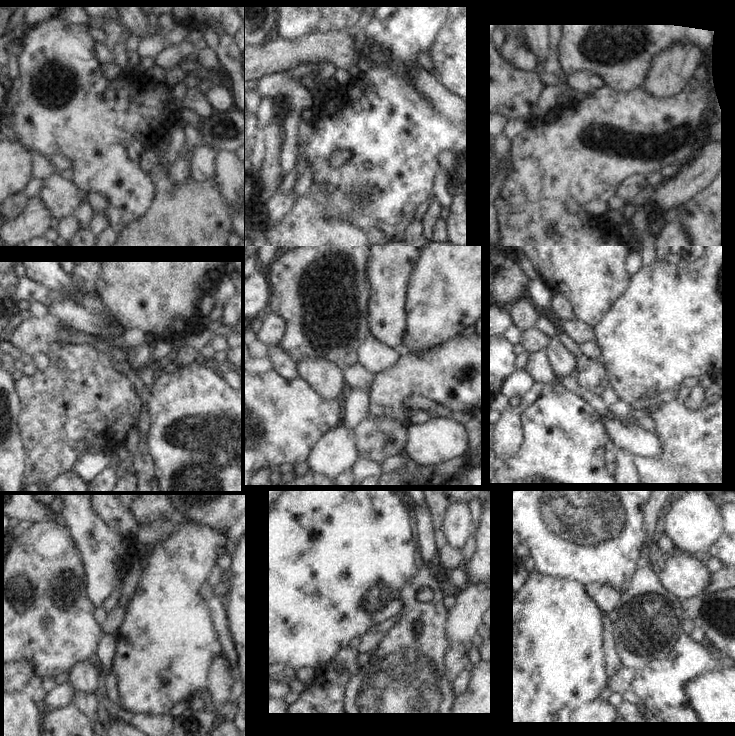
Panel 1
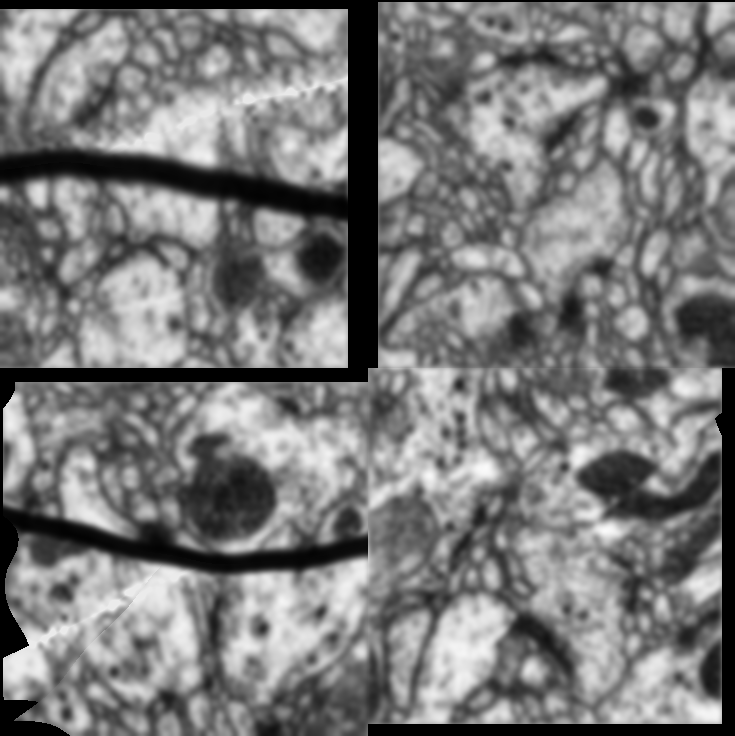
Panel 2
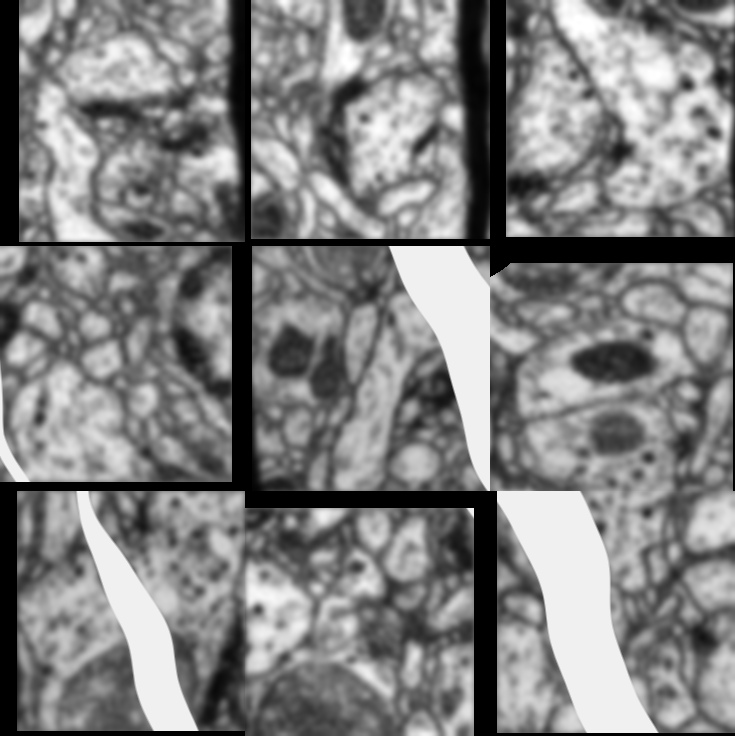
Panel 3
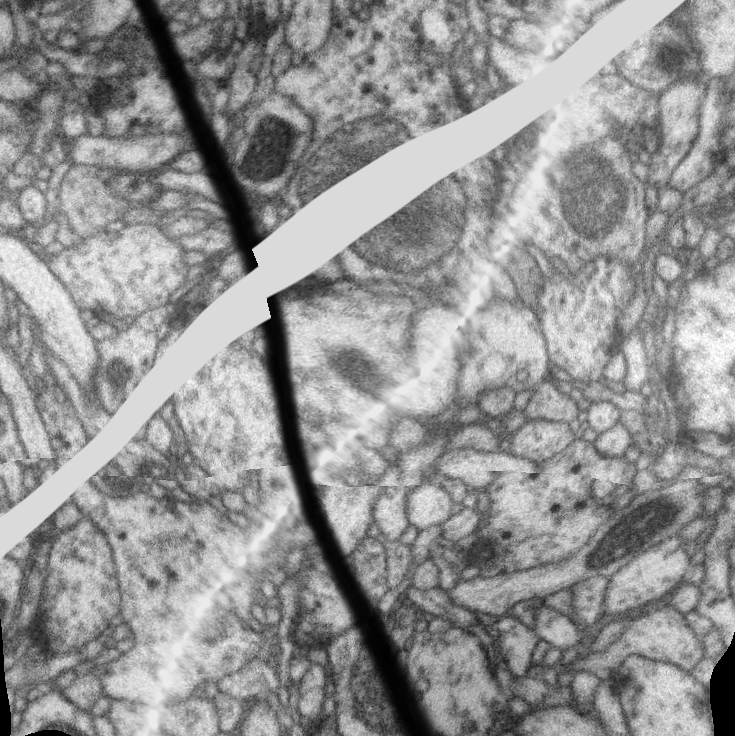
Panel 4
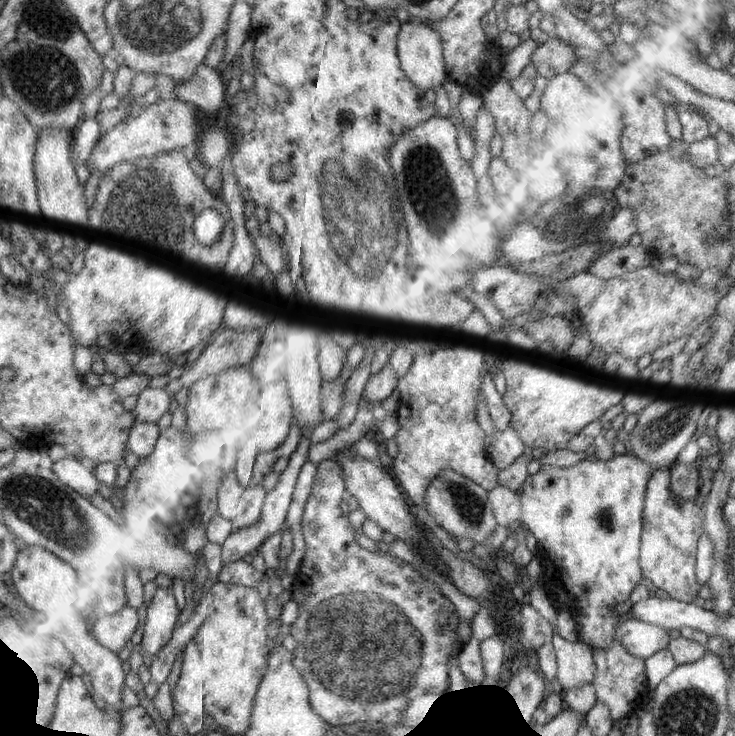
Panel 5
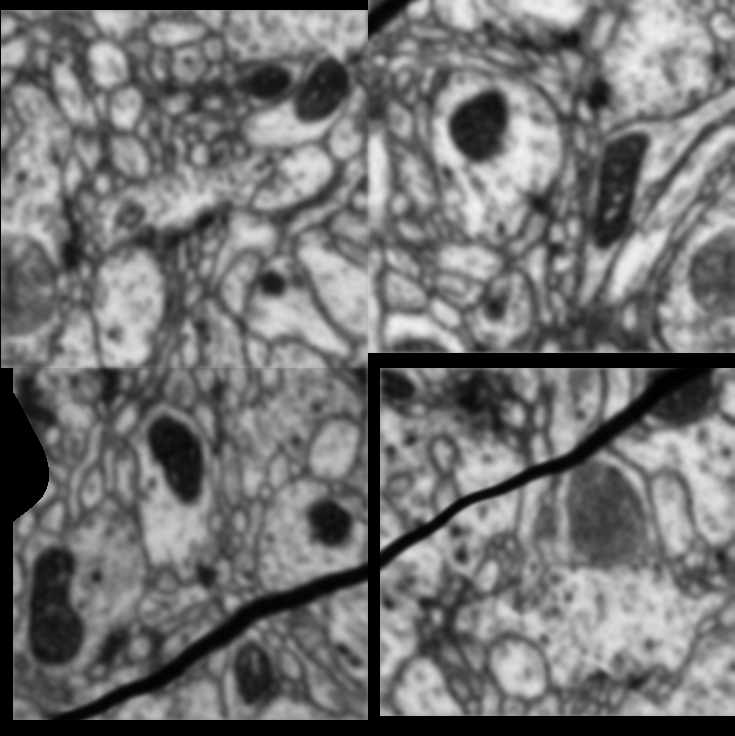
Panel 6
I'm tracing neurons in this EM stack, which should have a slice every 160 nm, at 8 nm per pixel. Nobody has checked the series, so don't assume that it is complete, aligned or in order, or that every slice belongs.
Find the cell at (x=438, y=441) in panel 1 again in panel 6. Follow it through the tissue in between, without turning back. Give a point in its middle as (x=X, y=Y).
(x=106, y=63)

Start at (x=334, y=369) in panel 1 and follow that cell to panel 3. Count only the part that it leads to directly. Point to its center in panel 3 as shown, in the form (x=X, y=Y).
(x=297, y=423)

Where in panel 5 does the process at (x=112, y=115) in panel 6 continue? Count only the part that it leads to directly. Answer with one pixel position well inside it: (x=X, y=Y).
(x=231, y=500)

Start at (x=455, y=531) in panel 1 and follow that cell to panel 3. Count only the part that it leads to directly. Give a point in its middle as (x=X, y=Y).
(x=373, y=526)

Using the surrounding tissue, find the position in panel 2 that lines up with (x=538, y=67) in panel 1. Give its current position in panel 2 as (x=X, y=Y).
(x=566, y=397)

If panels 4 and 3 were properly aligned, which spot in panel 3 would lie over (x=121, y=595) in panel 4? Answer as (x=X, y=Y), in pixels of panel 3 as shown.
(x=604, y=112)

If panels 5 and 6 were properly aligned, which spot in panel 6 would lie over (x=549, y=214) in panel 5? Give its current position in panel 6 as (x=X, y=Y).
(x=208, y=580)

